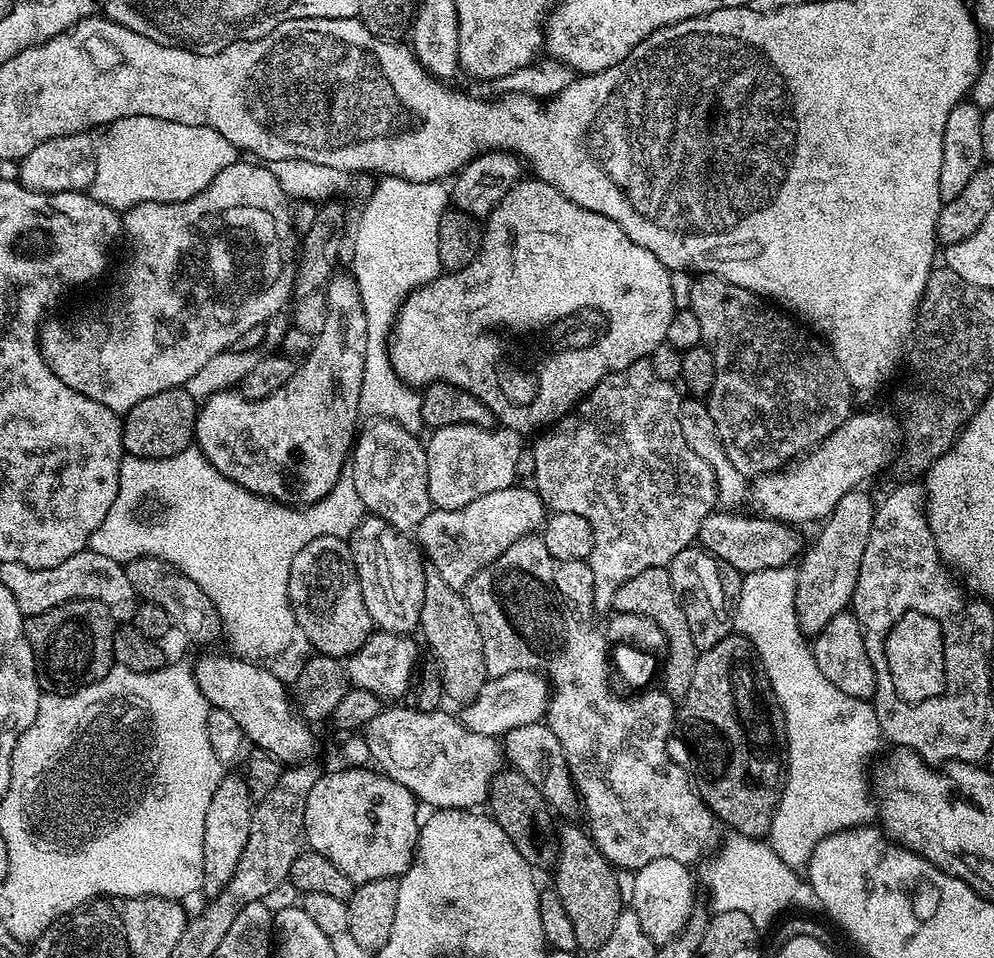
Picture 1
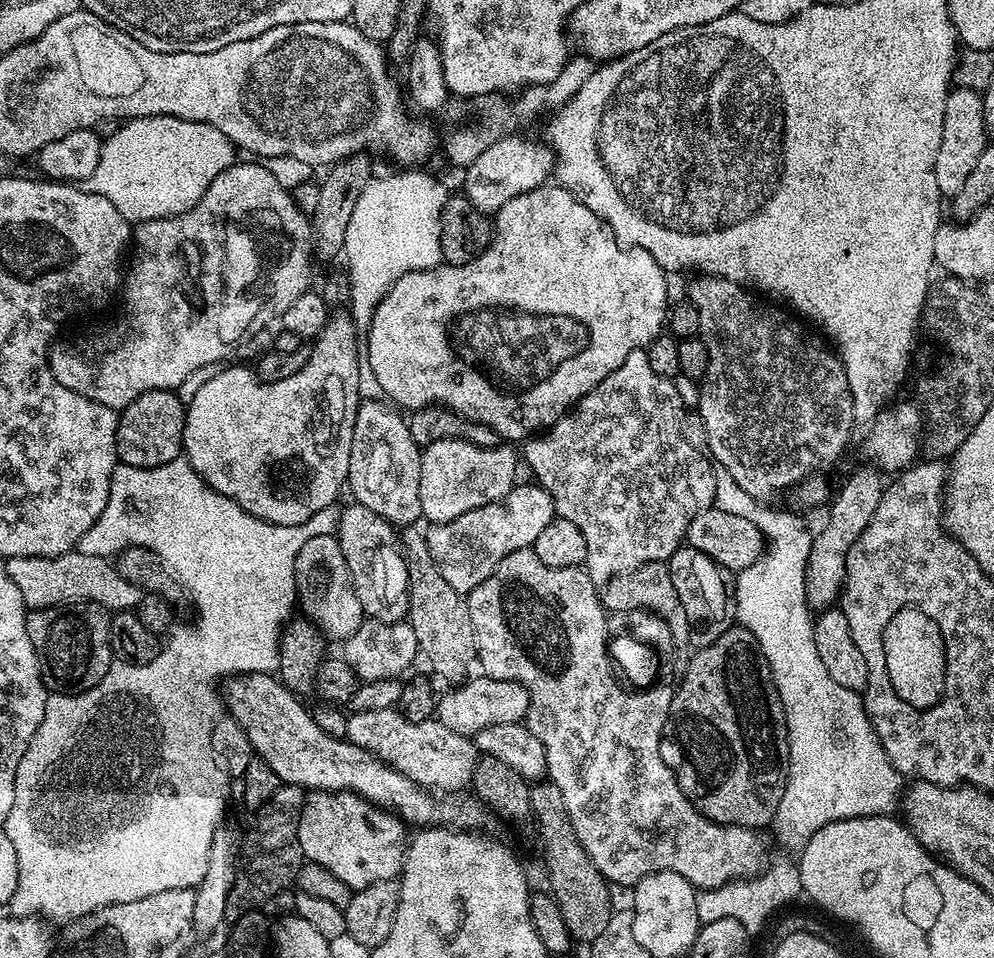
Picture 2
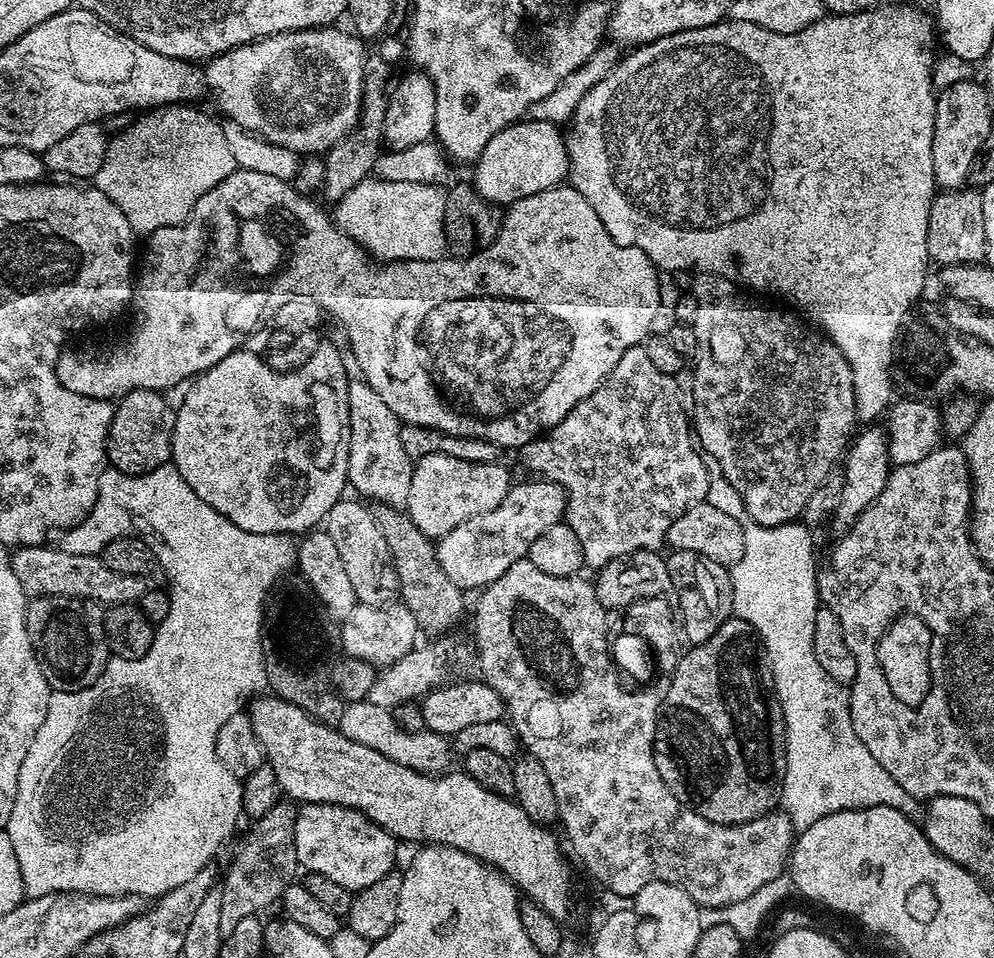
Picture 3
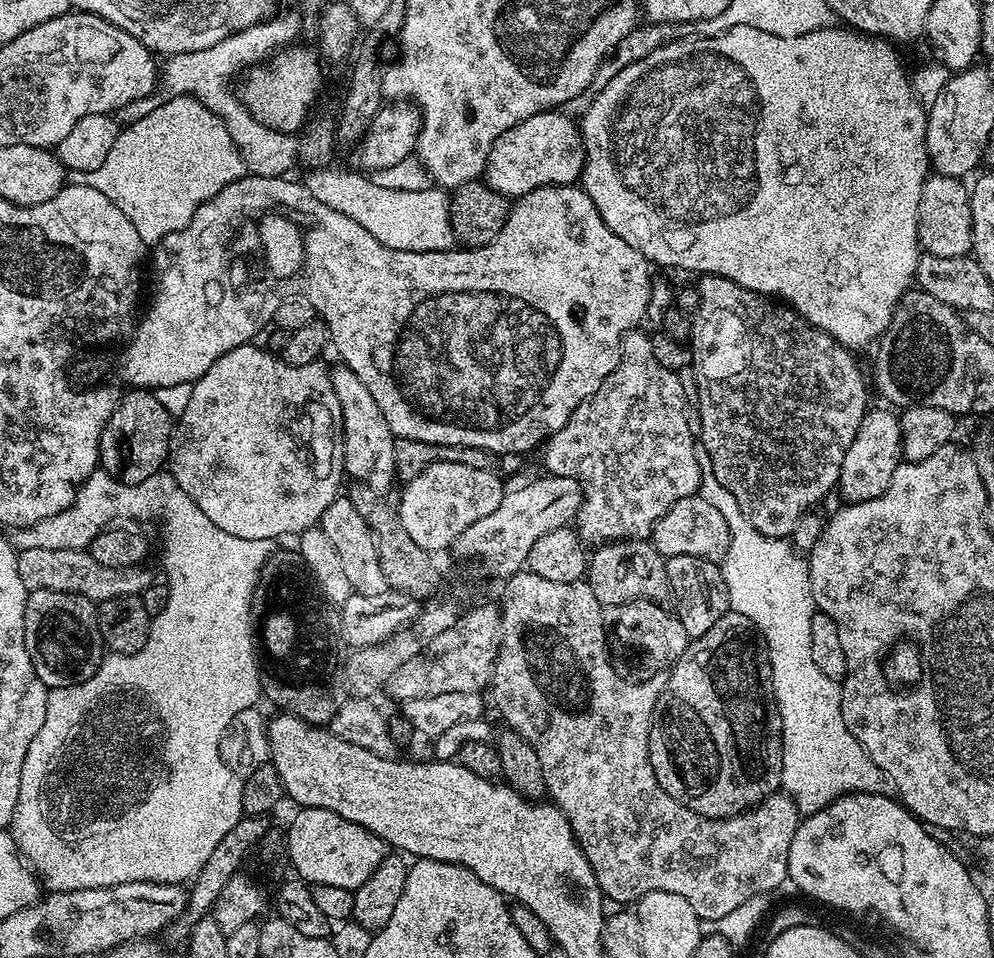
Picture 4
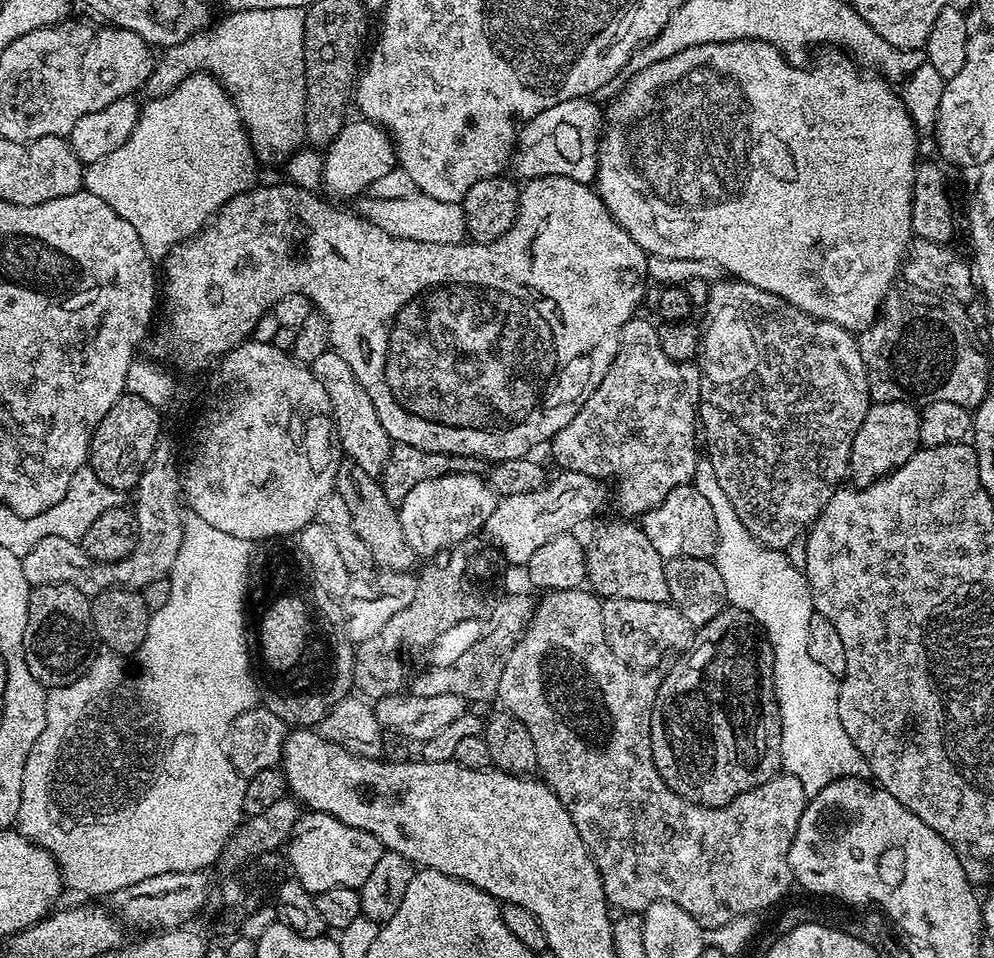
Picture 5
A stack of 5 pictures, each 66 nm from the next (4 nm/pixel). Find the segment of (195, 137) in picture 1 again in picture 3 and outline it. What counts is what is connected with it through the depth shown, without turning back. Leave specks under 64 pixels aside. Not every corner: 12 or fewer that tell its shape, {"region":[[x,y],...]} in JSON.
{"region":[[196,106],[137,115],[94,187],[133,233],[183,224],[236,169]]}

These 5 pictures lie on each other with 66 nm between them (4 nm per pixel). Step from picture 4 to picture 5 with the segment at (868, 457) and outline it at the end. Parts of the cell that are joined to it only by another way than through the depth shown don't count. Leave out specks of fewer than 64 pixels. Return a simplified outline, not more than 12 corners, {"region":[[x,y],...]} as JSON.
{"region":[[871,403],[848,476],[872,484],[921,447],[915,403]]}

